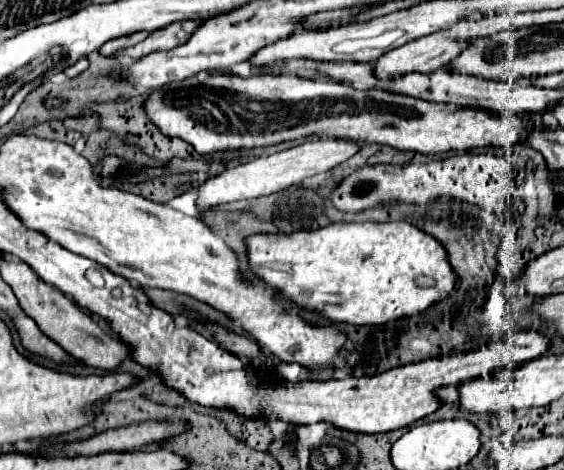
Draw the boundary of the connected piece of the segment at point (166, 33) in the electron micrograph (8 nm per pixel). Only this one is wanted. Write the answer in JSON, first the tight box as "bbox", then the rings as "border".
{"bbox":[115,20,199,58],"border":[[[191,20],[173,22],[165,28],[149,32],[149,36],[143,42],[129,46],[125,50],[119,50],[115,56],[125,54],[125,56],[131,56],[131,58],[143,58],[143,56],[147,56],[149,52],[155,52],[155,50],[171,50],[171,48],[187,42],[187,38],[193,34],[195,26],[199,26],[199,22],[191,22]]]}

